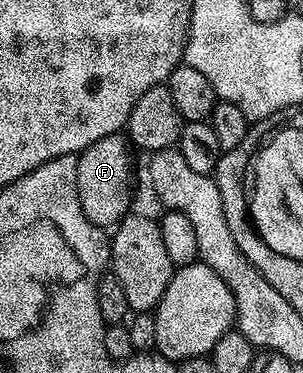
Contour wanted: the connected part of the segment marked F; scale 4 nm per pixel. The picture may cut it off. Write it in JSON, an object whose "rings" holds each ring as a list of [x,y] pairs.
{"rings":[[[120,135],[106,136],[81,152],[77,164],[78,201],[89,222],[101,229],[118,224],[128,213],[131,190],[131,160],[128,145]]]}

